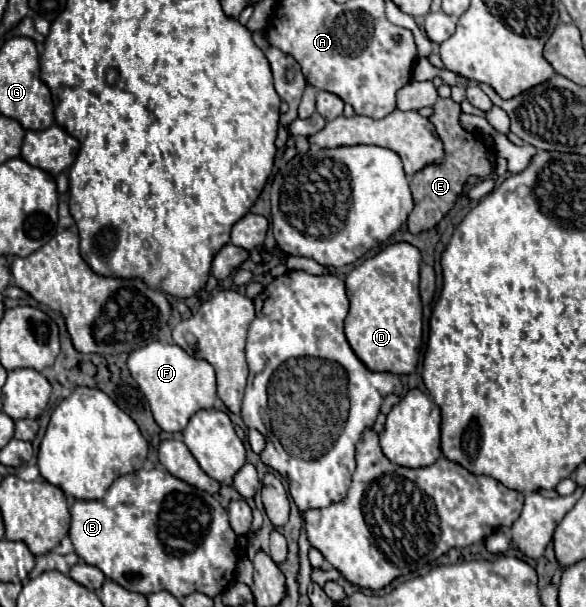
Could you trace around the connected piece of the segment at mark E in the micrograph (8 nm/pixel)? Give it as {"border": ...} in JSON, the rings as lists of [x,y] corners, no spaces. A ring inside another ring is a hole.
{"border":[[[439,98],[435,102],[433,110],[435,110],[435,114],[431,116],[431,122],[435,124],[437,134],[445,144],[445,162],[439,166],[427,166],[427,168],[419,170],[415,176],[411,176],[411,192],[413,192],[413,200],[415,200],[415,208],[407,220],[411,234],[419,234],[423,230],[435,228],[449,214],[449,210],[455,206],[455,202],[463,196],[463,188],[471,176],[487,178],[493,172],[493,152],[485,146],[485,142],[481,138],[477,138],[475,134],[471,138],[471,132],[461,128],[459,104],[453,102],[451,98]]]}

